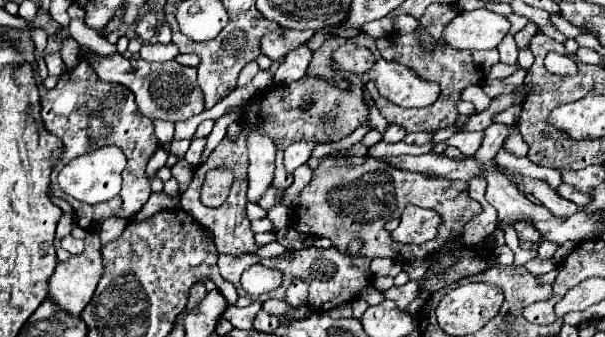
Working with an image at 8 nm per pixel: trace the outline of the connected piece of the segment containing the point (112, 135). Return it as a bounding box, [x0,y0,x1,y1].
[41,61,159,233]

